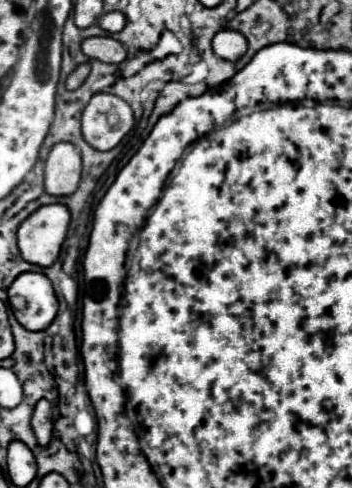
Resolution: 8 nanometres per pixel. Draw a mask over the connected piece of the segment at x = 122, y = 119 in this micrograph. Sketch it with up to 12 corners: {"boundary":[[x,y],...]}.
{"boundary":[[98,92],[82,112],[82,136],[112,150],[134,126],[132,108]]}

